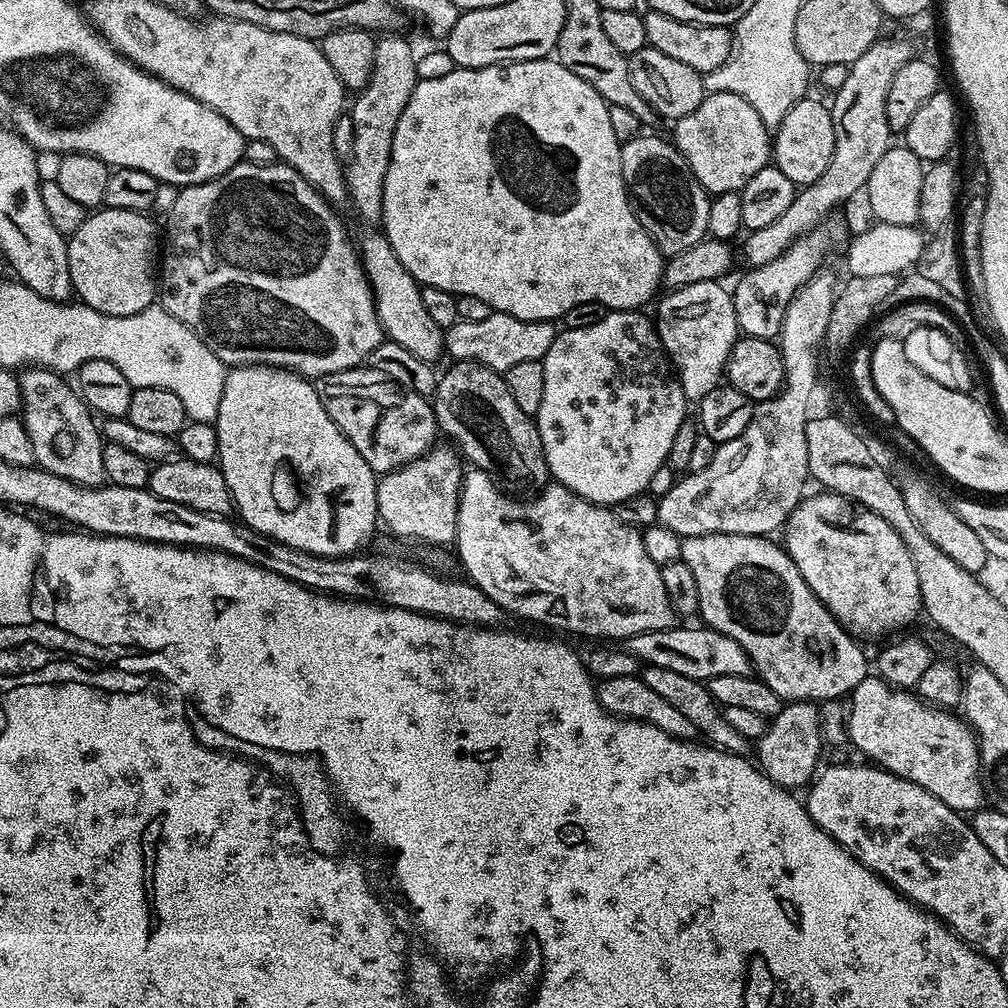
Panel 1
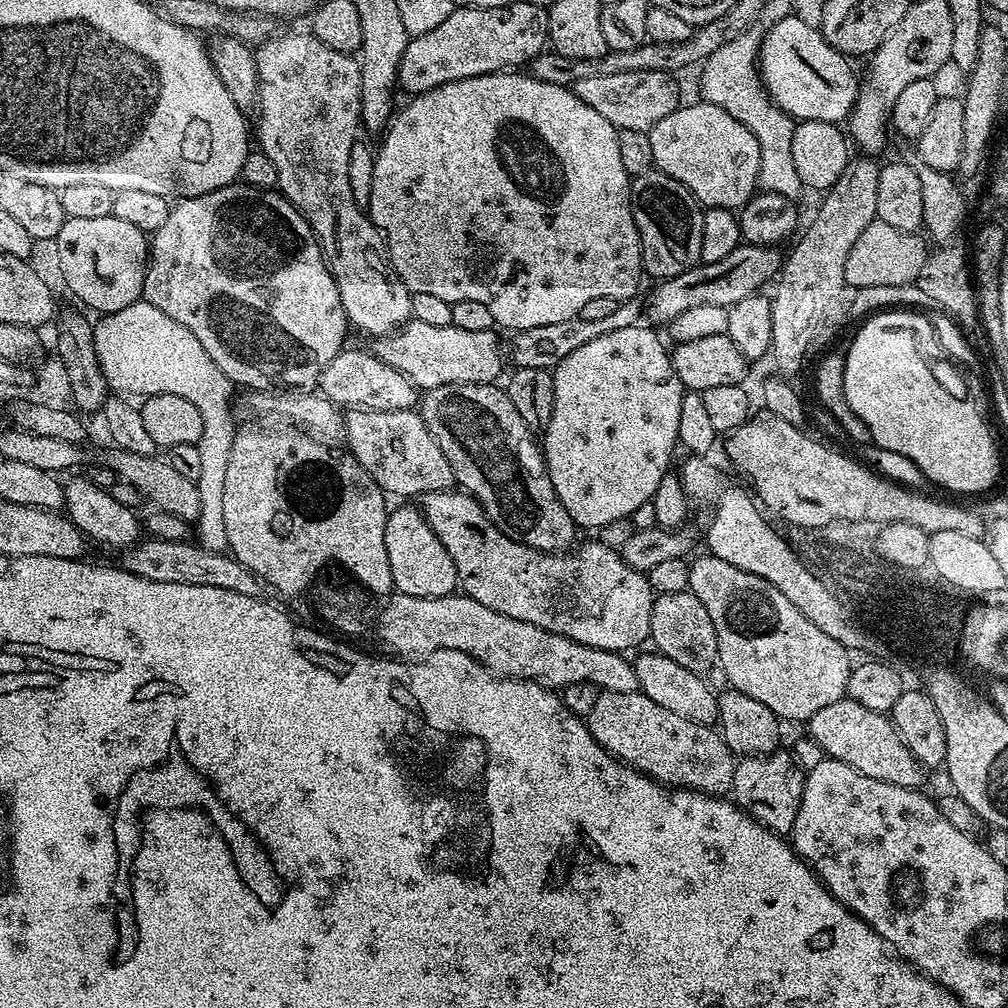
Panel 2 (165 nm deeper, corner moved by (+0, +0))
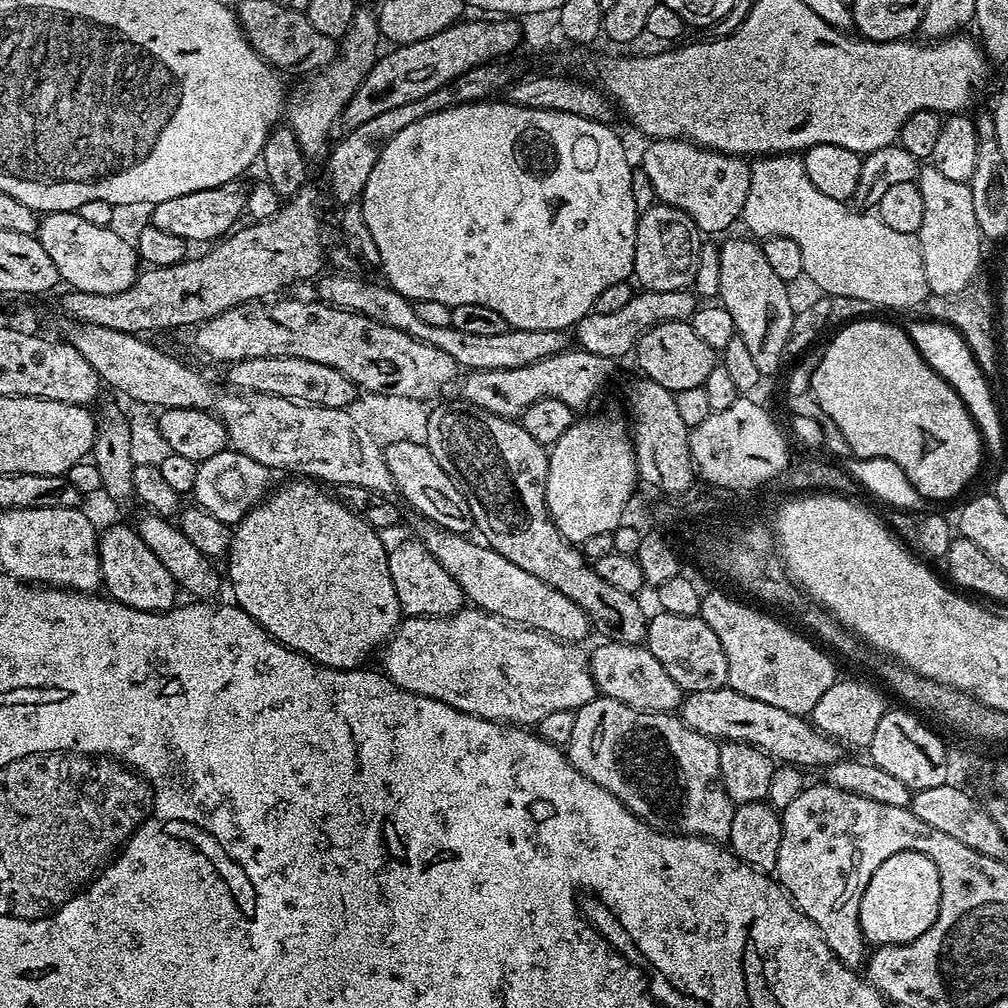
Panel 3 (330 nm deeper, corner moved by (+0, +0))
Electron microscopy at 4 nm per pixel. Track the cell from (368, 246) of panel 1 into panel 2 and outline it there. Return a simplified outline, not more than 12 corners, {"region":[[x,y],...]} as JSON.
{"region":[[307,31],[255,49],[254,140],[314,230],[349,325],[409,320],[354,202],[362,74]]}

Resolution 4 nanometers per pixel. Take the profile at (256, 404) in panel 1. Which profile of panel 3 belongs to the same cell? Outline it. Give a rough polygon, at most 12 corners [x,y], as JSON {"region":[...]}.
{"region":[[312,478],[235,525],[237,608],[324,668],[402,613],[389,549]]}

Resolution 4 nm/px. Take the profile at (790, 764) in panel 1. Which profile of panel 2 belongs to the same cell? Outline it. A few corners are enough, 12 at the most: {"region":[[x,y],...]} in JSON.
{"region":[[777,750],[737,761],[737,807],[791,833],[804,773]]}

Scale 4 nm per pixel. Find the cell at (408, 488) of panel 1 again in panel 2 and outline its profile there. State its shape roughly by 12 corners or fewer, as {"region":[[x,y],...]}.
{"region":[[419,507],[386,522],[395,591],[418,598],[457,591],[454,558]]}

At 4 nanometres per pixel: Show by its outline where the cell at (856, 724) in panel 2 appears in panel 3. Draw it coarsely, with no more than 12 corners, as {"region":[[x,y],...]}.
{"region":[[727,686],[687,693],[678,715],[801,770],[842,759],[811,719]]}

